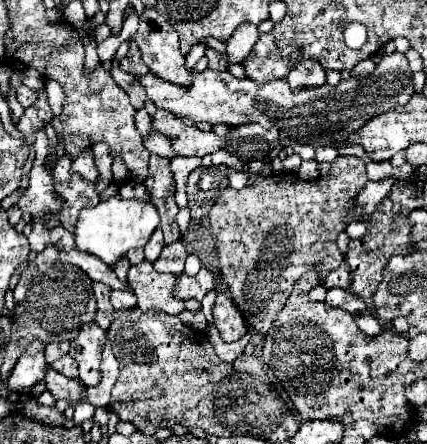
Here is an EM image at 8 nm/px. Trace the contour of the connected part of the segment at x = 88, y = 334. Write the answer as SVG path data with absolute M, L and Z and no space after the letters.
M86 324L70 344L70 356L78 360L80 380L84 386L100 382L100 356L106 344L106 332L98 324Z

